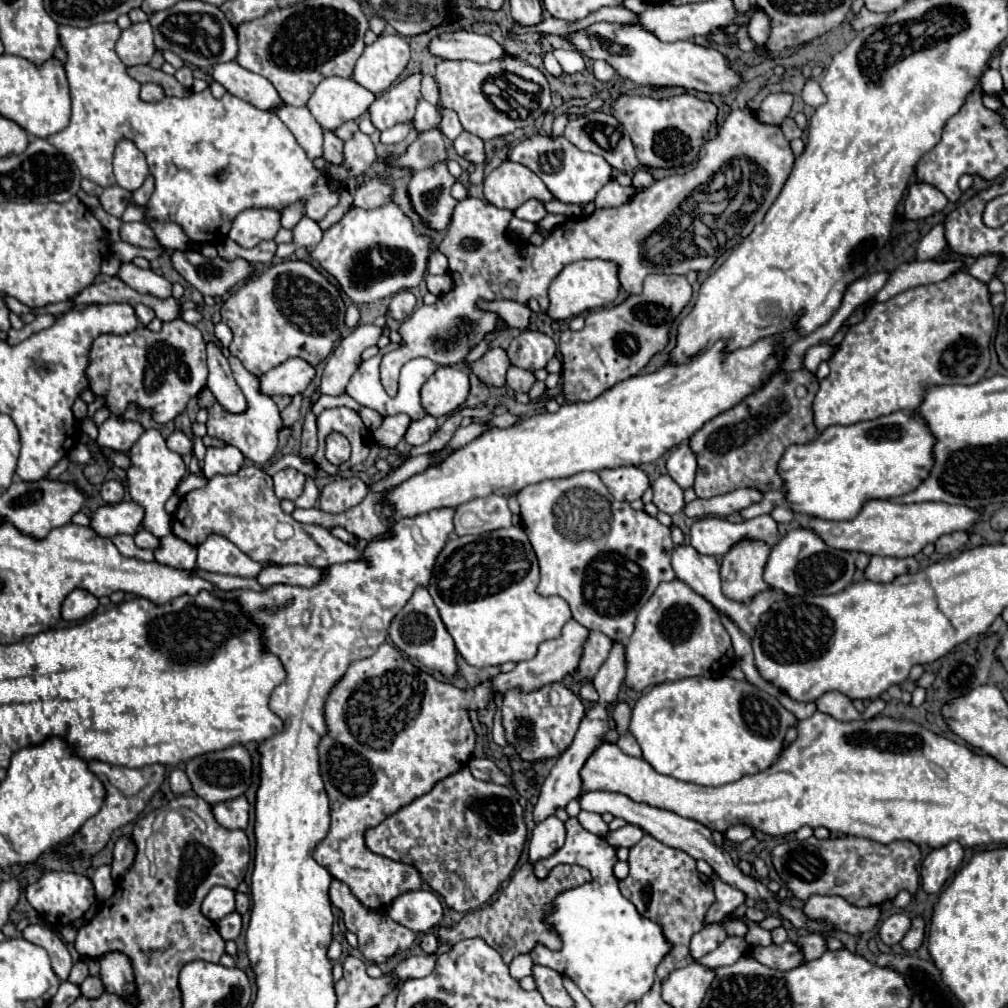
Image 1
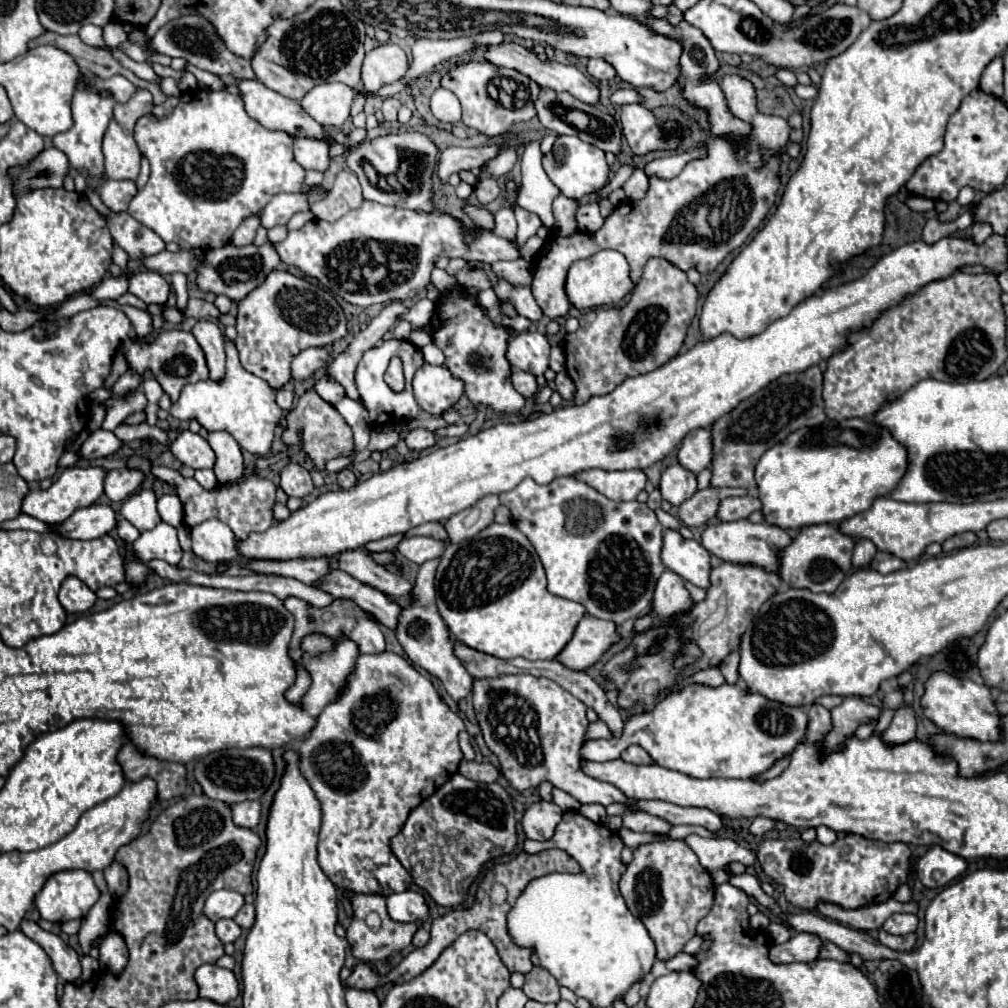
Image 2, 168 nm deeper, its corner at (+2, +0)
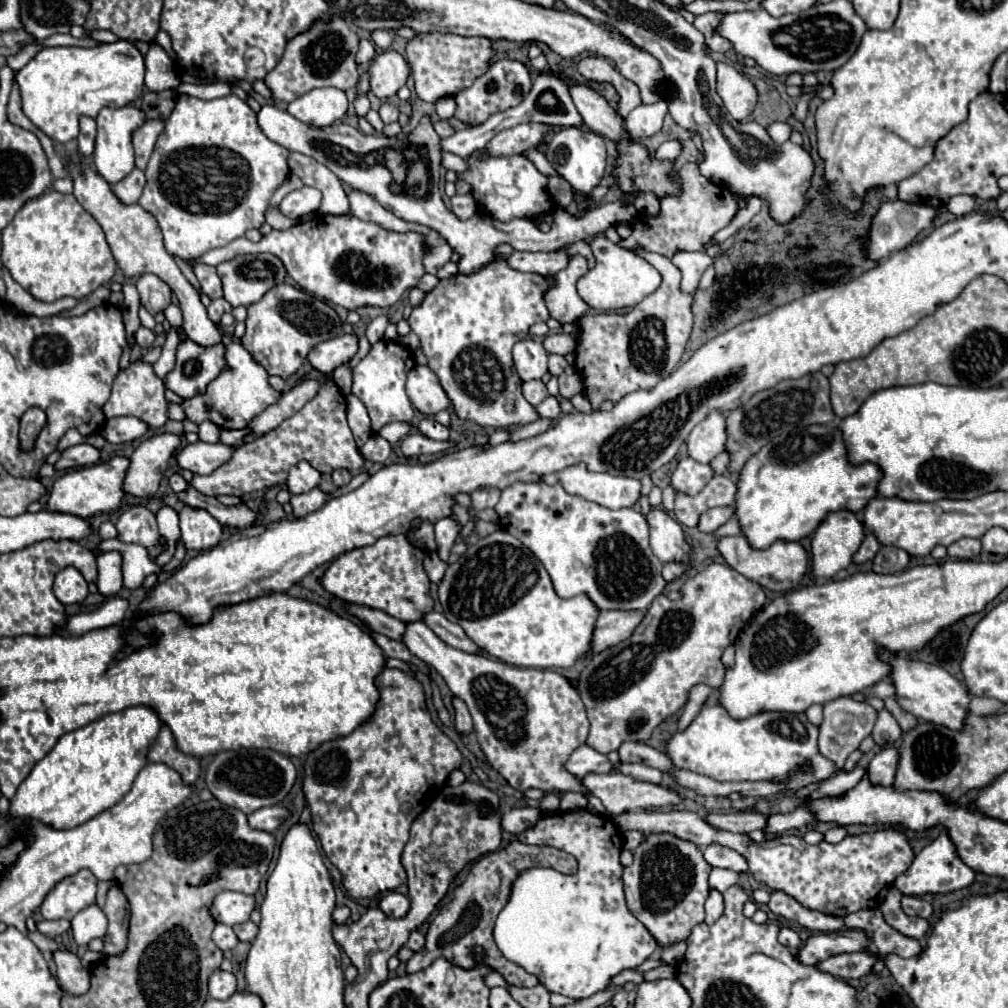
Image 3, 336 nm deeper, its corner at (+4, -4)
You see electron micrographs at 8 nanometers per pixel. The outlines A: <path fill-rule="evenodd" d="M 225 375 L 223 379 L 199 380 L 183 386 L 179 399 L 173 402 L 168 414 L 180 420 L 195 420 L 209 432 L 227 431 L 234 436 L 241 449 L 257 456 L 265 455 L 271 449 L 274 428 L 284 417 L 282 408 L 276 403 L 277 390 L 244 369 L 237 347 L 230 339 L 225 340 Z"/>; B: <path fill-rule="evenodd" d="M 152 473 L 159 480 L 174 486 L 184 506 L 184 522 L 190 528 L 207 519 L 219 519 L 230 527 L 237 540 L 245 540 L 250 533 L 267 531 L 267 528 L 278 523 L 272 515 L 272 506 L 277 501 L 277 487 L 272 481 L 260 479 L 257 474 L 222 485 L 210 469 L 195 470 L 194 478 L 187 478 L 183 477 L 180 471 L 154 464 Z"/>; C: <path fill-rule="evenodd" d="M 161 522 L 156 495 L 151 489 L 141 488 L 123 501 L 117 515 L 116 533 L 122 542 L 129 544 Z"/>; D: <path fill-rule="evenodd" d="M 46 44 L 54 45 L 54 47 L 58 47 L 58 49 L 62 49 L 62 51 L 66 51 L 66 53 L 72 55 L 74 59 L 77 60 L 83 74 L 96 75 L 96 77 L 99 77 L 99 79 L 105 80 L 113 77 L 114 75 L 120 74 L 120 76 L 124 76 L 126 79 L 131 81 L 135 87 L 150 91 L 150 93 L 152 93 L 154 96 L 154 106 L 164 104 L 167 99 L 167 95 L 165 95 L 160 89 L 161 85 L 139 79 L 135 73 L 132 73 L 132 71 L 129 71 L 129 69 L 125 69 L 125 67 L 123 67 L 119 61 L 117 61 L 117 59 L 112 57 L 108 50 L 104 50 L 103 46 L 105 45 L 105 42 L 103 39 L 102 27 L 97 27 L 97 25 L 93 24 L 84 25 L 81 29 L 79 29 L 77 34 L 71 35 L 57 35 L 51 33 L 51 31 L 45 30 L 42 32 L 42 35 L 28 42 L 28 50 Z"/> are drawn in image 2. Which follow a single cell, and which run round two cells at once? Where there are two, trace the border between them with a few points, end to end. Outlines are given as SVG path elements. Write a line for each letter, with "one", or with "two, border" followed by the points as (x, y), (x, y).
A: one
B: two, border (192, 478), (207, 490), (212, 490), (218, 483)
C: two, border (118, 515), (122, 515), (140, 532)
D: two, border (77, 33), (77, 36), (87, 44), (102, 48)

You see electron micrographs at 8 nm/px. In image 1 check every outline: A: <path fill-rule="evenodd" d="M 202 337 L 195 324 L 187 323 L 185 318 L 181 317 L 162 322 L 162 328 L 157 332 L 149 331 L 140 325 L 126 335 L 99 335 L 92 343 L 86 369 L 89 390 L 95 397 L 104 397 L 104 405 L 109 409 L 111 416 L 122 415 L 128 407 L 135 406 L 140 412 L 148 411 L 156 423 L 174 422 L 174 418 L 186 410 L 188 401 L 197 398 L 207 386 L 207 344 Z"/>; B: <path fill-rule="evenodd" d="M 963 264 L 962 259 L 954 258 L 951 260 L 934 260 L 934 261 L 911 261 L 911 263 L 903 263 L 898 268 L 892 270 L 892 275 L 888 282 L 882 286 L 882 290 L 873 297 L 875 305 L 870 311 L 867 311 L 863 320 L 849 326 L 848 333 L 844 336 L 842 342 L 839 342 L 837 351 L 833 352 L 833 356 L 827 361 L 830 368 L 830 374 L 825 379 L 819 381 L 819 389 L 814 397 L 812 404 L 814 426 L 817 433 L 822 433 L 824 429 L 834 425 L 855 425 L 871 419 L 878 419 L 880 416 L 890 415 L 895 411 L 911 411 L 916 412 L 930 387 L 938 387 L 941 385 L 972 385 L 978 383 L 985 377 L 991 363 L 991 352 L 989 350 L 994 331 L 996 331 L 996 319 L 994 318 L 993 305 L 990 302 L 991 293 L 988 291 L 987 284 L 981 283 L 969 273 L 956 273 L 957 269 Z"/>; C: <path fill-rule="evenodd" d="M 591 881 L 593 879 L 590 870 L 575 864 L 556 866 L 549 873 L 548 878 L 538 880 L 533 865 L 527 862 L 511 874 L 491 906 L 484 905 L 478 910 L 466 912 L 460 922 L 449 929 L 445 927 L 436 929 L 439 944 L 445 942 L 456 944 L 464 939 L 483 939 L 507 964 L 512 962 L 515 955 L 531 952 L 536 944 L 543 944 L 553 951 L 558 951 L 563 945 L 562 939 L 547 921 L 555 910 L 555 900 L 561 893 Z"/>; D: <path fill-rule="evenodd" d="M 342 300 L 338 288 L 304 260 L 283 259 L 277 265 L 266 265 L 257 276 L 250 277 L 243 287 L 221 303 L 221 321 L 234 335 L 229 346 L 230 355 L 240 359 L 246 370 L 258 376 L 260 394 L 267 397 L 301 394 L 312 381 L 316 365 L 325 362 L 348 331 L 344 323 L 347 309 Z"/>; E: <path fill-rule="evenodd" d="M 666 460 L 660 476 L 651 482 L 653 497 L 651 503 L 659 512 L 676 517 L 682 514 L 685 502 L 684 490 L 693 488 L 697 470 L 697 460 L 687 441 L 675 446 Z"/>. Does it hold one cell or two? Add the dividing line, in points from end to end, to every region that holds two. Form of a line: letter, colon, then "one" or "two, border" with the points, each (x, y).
A: one
B: two, border (955, 272), (937, 282), (913, 286), (883, 301), (875, 302)
C: one
D: two, border (314, 367), (301, 358), (292, 357), (258, 376)
E: two, border (663, 472), (673, 480), (683, 490)

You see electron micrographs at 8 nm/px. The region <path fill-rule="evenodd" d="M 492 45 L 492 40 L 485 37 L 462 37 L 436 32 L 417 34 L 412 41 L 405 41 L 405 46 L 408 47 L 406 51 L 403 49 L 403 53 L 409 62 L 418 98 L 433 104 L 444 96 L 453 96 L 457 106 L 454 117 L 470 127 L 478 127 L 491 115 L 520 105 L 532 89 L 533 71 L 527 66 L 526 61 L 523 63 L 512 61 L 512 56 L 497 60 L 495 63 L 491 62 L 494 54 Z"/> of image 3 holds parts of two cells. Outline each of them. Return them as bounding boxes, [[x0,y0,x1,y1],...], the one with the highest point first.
[[403,32,493,104],[453,56,533,127]]

